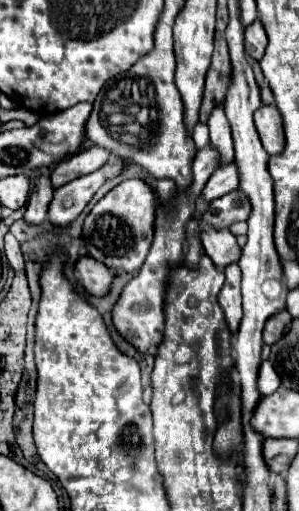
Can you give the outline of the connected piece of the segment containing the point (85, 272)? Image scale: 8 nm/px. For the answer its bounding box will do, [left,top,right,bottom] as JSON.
[75,257,113,295]

